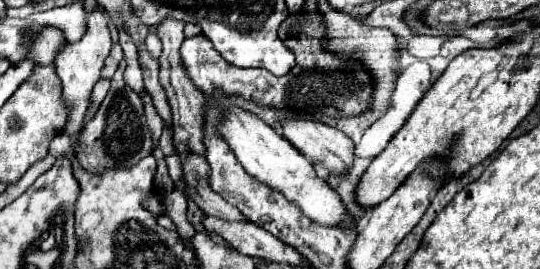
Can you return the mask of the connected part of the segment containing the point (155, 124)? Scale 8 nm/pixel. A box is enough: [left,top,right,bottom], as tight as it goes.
[142,93,164,145]

